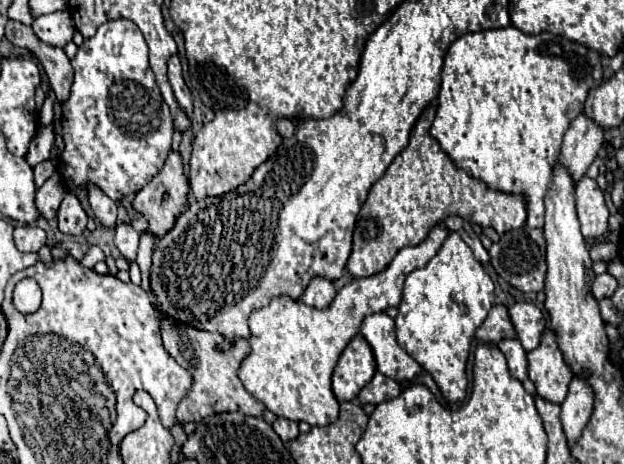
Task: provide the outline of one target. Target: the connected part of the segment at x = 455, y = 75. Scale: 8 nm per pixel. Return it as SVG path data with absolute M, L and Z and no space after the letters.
M517 27L489 29L459 37L443 63L439 107L431 137L449 155L455 167L483 181L493 191L523 195L527 201L527 227L543 227L543 197L549 189L553 167L569 123L583 111L587 91L603 81L599 55L587 47L553 33L525 35Z

